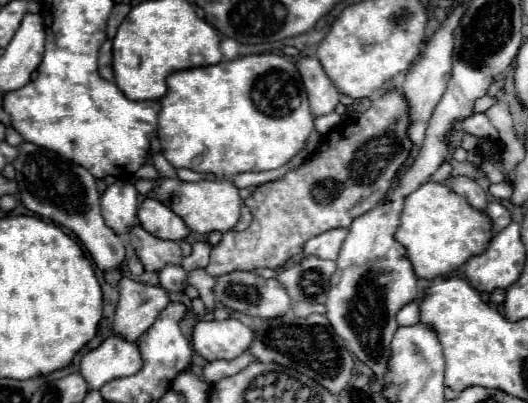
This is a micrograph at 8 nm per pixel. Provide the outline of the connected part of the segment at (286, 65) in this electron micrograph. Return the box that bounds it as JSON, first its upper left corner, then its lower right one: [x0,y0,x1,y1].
[159,54,313,178]

